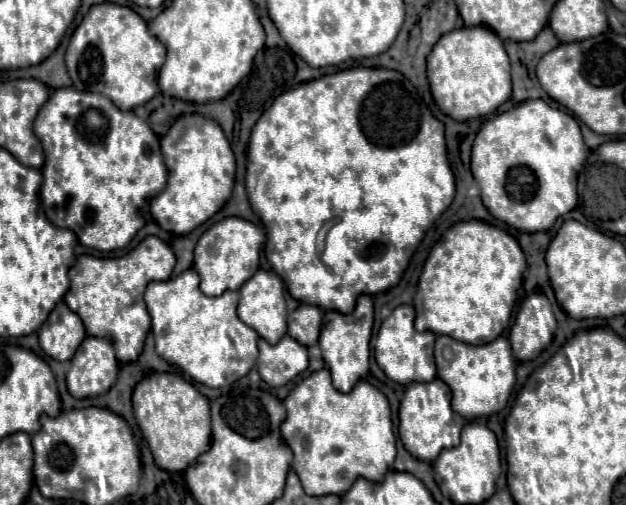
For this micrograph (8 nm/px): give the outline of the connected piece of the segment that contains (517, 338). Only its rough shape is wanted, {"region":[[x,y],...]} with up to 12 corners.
{"region":[[543,293],[529,295],[509,333],[517,361],[535,359],[557,321]]}

